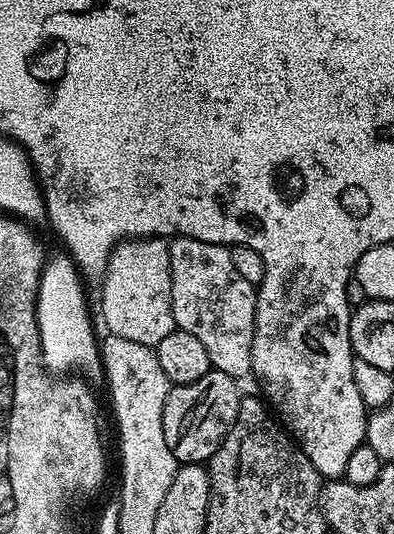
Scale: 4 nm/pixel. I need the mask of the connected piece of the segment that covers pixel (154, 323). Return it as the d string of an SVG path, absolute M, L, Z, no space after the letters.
M142 238L140 240L122 240L105 267L101 284L101 316L105 319L108 335L128 338L143 346L156 349L167 334L171 334L177 323L171 310L171 258L169 257L169 240L165 238Z

